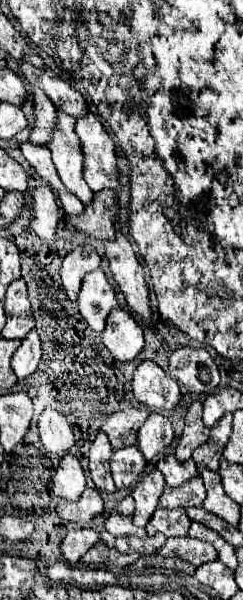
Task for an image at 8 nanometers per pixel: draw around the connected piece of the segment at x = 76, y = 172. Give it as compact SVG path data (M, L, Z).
M59 113L49 149L63 185L83 203L89 203L93 199L93 191L83 179L83 149L75 135L75 117Z

